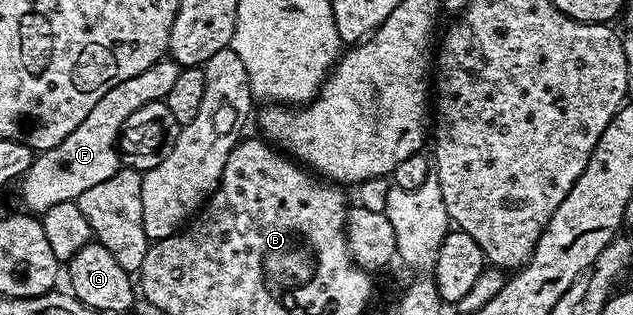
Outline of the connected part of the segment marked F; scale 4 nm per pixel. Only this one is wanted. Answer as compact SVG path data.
M161 60L146 68L146 72L138 72L138 76L130 76L130 80L122 80L90 108L90 116L62 140L49 150L41 150L32 159L32 166L19 179L20 202L25 211L33 216L44 215L54 204L75 202L86 188L94 188L94 184L102 184L102 180L110 180L114 172L121 169L122 158L118 153L118 139L124 122L133 114L151 102L162 100L170 92L174 80L178 80L181 67L177 62Z

